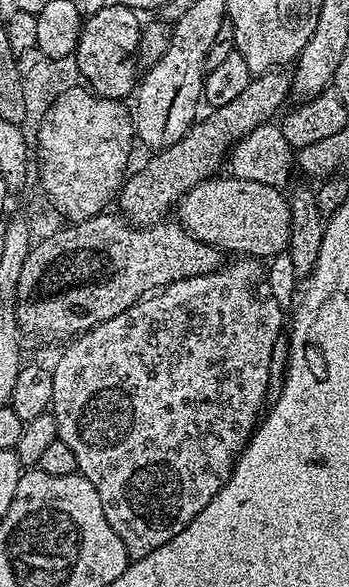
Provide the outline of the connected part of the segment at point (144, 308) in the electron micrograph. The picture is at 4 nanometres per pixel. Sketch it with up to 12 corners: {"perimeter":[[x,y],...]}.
{"perimeter":[[261,261],[77,335],[52,413],[131,559],[224,488],[267,405]]}

